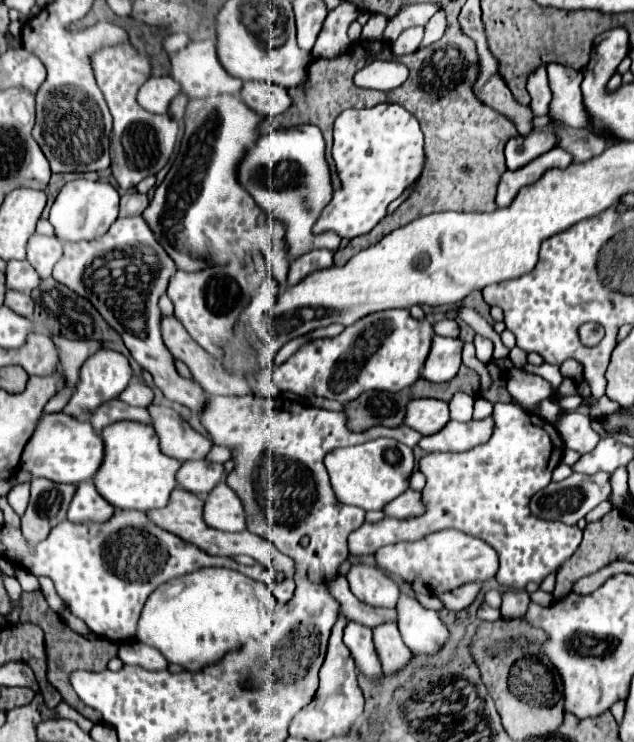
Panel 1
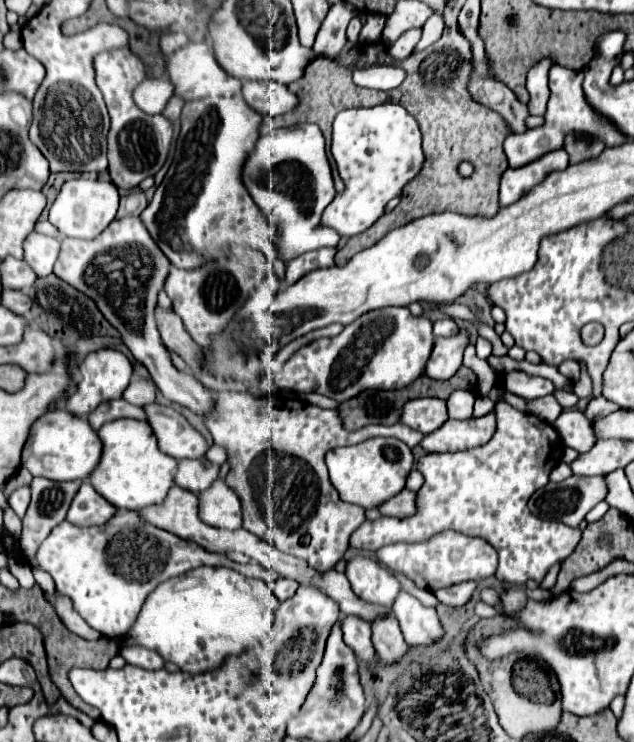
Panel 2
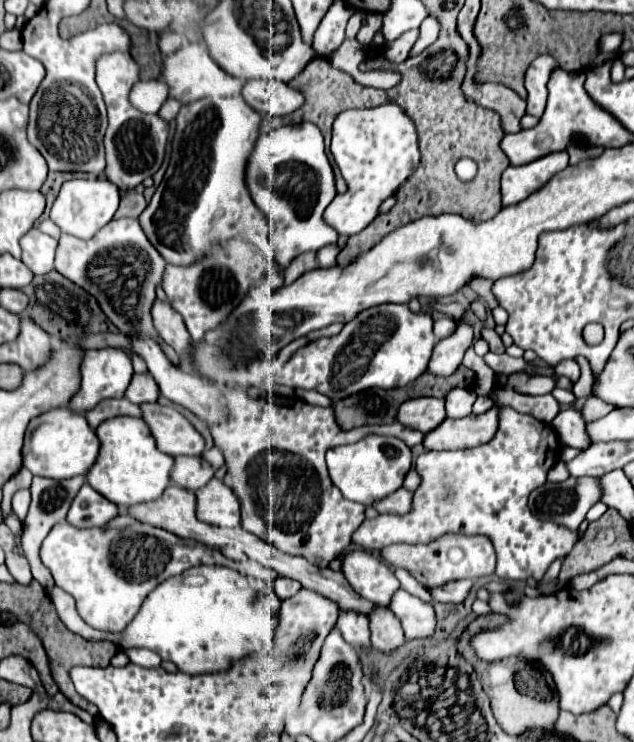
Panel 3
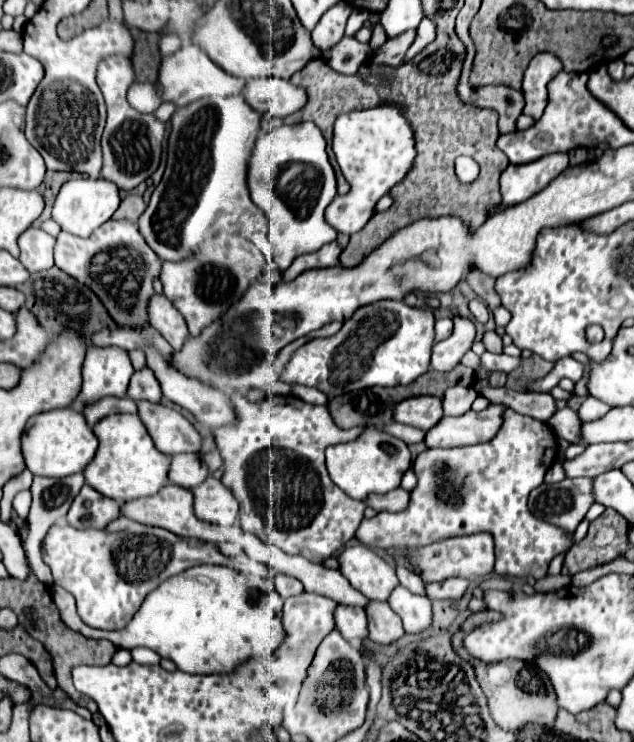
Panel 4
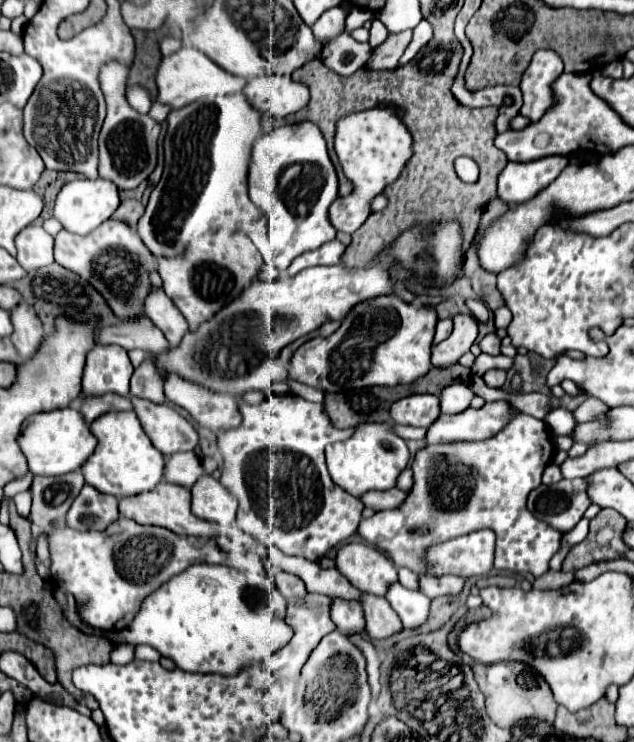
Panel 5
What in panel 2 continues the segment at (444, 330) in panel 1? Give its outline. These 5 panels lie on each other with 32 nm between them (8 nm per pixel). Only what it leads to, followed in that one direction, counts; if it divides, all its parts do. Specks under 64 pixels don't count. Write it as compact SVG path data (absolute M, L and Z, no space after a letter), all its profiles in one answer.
M452 318L434 322L434 336L456 336L456 334L458 334L458 326Z

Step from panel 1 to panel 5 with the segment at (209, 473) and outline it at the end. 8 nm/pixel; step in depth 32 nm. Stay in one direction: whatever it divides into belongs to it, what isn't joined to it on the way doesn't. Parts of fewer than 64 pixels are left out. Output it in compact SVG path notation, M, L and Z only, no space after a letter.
M178 452L170 456L166 466L166 482L192 488L206 474L200 458L194 452Z

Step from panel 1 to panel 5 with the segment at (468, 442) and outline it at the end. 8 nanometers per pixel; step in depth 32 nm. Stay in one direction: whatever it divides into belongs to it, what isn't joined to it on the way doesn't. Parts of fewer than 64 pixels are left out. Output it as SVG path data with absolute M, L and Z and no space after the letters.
M488 402L480 410L464 410L462 414L442 414L434 426L428 428L428 444L452 444L452 442L478 442L492 438L508 422L516 410L506 402Z

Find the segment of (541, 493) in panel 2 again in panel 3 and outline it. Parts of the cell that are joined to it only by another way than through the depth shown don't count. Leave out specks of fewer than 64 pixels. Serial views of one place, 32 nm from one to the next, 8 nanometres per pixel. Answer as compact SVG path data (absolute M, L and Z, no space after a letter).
M570 476L570 478L564 480L564 482L558 482L558 484L546 482L544 486L536 488L536 490L530 494L528 508L530 508L532 514L538 516L540 520L552 520L552 522L558 522L558 524L568 526L570 530L576 530L576 528L580 526L580 522L584 520L586 512L588 512L600 498L602 498L602 486L600 486L600 480L598 480L598 478L574 478L574 476Z

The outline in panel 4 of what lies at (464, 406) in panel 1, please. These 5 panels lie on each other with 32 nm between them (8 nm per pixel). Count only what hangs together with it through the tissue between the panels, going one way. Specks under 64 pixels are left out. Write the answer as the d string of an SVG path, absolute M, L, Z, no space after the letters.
M452 386L446 390L442 404L444 404L444 416L464 416L470 408L472 402L476 400L478 392L474 388L464 388L464 386Z

